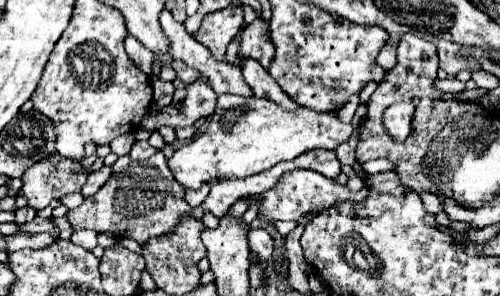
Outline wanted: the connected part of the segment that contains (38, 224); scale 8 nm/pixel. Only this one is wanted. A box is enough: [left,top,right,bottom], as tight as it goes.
[18,216,54,232]

